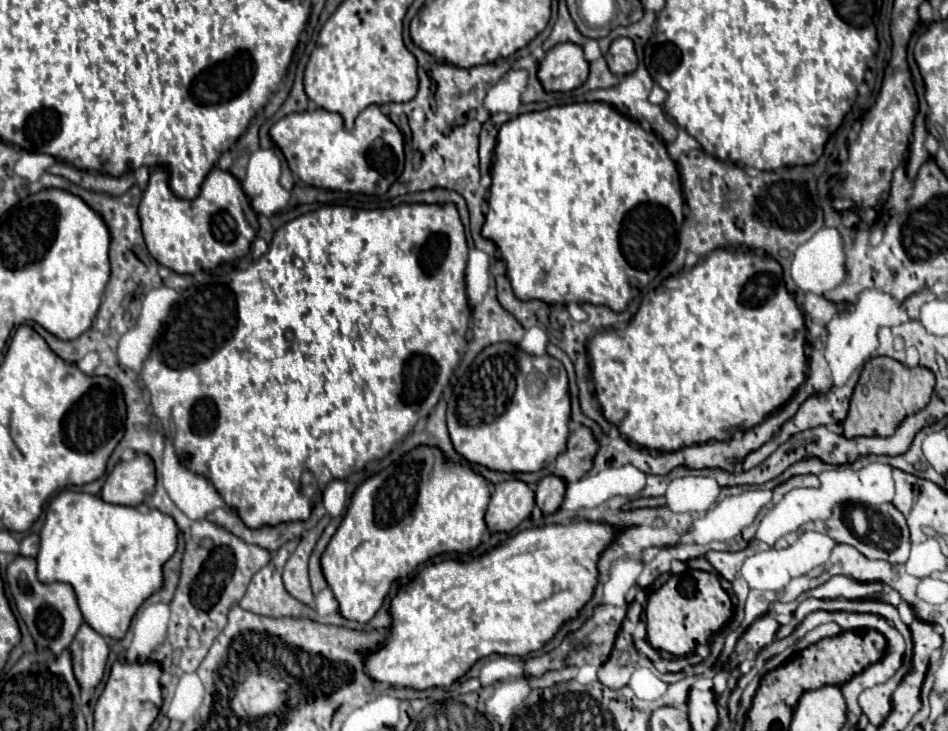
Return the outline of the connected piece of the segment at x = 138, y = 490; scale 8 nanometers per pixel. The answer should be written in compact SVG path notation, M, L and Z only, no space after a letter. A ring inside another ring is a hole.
M137 454L129 462L119 462L107 476L101 498L111 504L139 506L155 488L155 464L147 454Z

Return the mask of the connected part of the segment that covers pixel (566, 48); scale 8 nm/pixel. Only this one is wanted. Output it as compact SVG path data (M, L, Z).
M557 44L539 62L537 72L547 92L569 92L585 84L589 76L589 62L579 44Z

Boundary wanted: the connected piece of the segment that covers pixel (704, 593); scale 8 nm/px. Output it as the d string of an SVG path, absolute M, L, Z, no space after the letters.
M687 570L683 574L671 574L671 578L647 598L645 626L647 642L653 648L665 650L673 656L689 656L695 646L705 644L713 632L717 632L731 616L731 600L721 588L715 574L703 570Z

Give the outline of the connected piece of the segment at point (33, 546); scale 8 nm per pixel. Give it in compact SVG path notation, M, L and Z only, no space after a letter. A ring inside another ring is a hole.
M29 534L21 540L21 554L23 556L35 556L39 550L39 534Z

